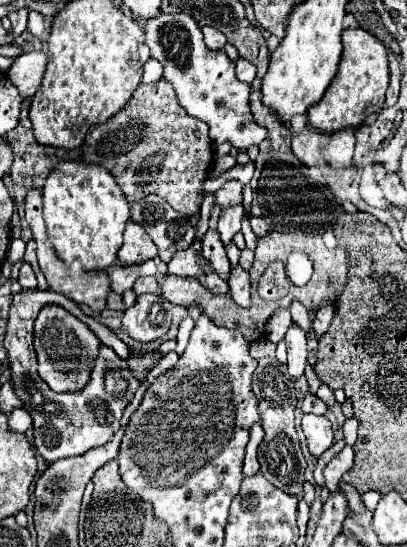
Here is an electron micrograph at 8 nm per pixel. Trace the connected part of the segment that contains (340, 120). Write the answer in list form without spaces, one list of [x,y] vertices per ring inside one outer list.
[[[363,28],[345,30],[343,34],[343,54],[341,66],[329,90],[325,90],[323,98],[309,106],[307,118],[309,124],[321,132],[333,134],[343,128],[357,128],[371,114],[377,114],[385,106],[385,92],[389,86],[389,64],[387,64],[387,48],[373,34]]]

